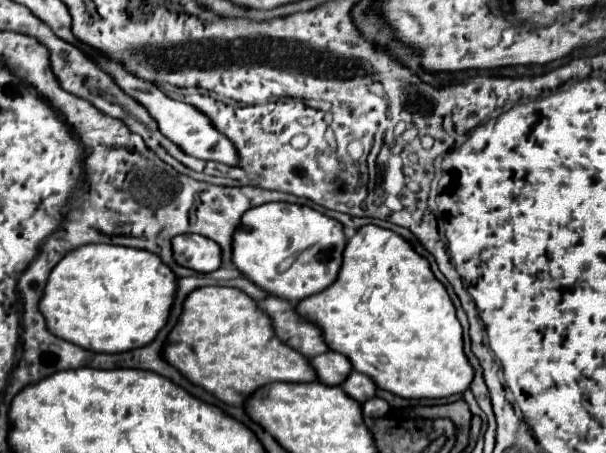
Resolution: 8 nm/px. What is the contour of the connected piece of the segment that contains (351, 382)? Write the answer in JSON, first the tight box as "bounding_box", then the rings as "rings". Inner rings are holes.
{"bounding_box":[342,370,376,402],"rings":[[[354,370],[350,372],[348,380],[344,380],[342,390],[344,390],[352,400],[358,400],[358,402],[366,402],[368,398],[376,396],[376,386],[374,386],[374,382],[372,382],[368,376],[364,376],[364,374],[360,374],[360,372],[354,372]]]}

